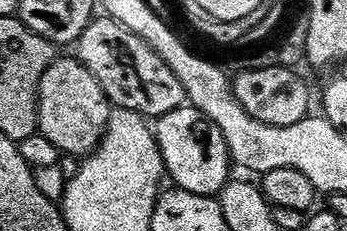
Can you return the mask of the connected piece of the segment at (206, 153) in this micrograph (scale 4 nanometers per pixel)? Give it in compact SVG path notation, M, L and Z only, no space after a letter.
M189 104L180 107L180 114L167 111L155 119L154 133L167 177L176 181L175 189L216 196L228 185L228 142L207 109L199 110L195 104Z

